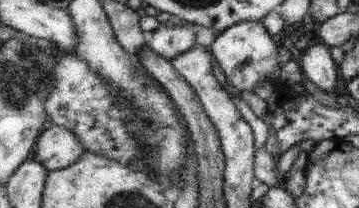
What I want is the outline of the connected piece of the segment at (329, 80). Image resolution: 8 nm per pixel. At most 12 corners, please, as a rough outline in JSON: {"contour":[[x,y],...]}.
{"contour":[[315,39],[299,67],[324,93],[335,92],[337,67]]}

